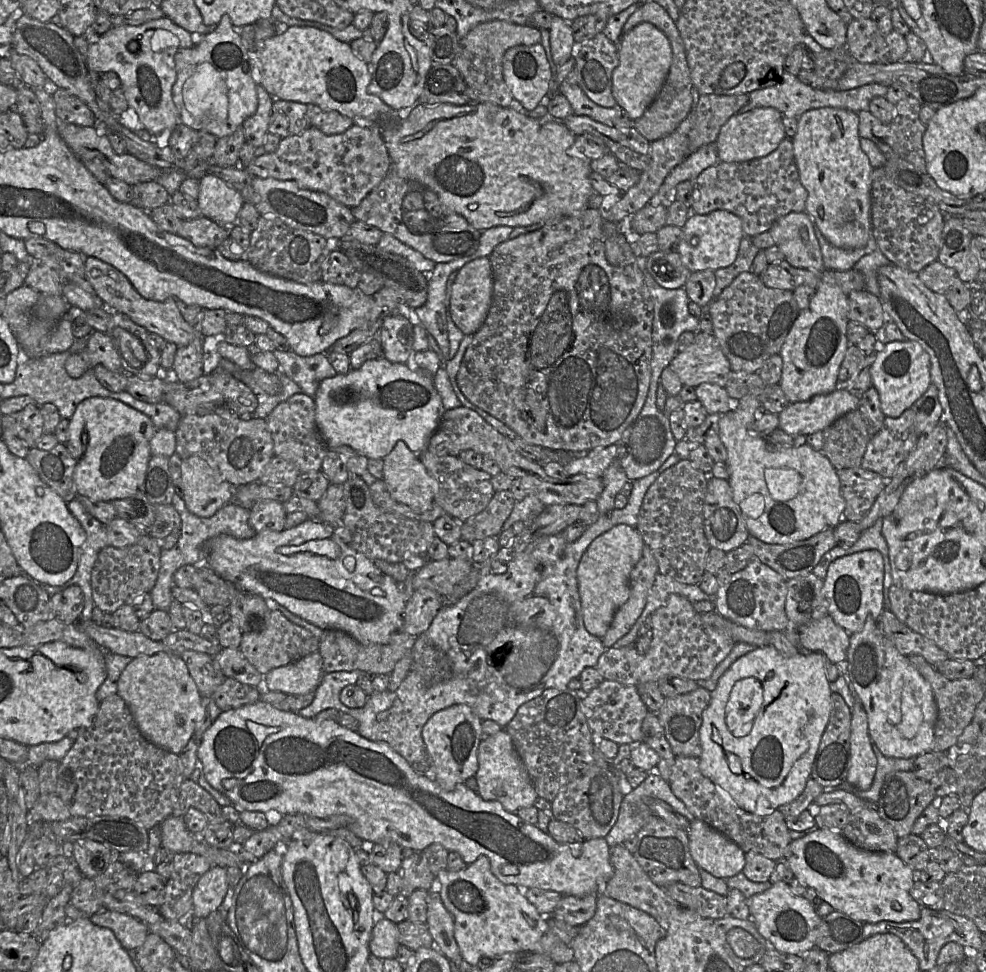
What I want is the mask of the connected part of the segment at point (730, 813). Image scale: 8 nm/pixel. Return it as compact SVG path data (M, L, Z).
M676 756L669 785L674 795L697 818L735 842L745 853L757 852L774 861L785 861L792 841L786 819L779 810L769 815L757 815L740 808L737 803L725 802L717 792L717 785L704 776L698 757Z

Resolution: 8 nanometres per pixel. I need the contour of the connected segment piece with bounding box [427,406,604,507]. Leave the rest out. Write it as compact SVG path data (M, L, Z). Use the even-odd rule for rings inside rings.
M464 406L444 411L427 449L437 456L459 456L464 450L474 450L488 456L498 464L502 473L513 479L519 479L528 494L535 495L546 507L559 504L584 505L589 501L597 501L604 489L602 478L575 475L568 479L555 479L548 476L543 465L524 457L512 440L500 434L476 411Z

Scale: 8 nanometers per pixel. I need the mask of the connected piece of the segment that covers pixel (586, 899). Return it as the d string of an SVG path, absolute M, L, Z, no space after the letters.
M562 896L551 916L568 925L581 927L594 916L598 896Z

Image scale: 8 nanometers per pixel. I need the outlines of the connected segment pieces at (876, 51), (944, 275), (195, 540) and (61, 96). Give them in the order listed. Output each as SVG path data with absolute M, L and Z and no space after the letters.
M854 18L848 24L846 46L861 63L884 62L886 58L885 37L871 18Z
M937 259L918 272L918 276L929 289L943 295L957 313L968 309L969 287L960 280L954 269L946 267Z
M176 492L173 496L174 508L179 513L182 524L180 528L180 538L171 549L162 550L160 559L160 569L157 581L150 591L152 602L156 610L168 611L173 601L172 588L174 584L174 574L183 565L198 566L204 564L207 557L208 542L214 537L227 534L237 539L249 539L257 532L249 523L250 510L240 507L234 502L230 502L221 507L213 516L202 518L192 514L186 507L182 496Z
M58 88L51 96L55 114L60 121L82 127L96 127L94 114L80 98L63 88Z

